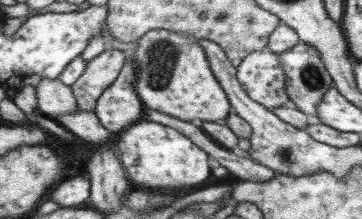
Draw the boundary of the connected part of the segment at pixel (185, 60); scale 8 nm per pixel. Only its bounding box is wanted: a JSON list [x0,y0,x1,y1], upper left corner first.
[130,29,233,123]

